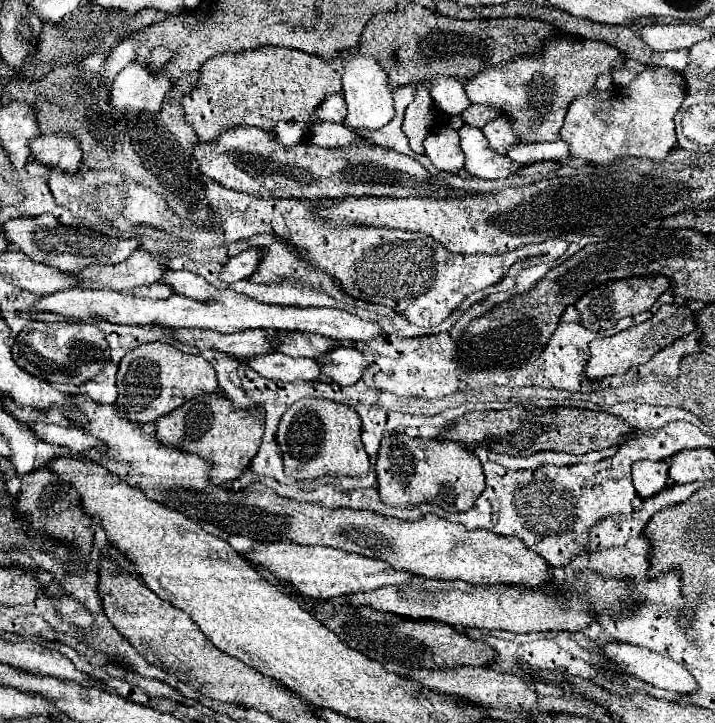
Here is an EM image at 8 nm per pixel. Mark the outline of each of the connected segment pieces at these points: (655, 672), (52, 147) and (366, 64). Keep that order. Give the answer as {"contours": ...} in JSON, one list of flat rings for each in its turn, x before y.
{"contours":[[[613,642,603,644,601,652,613,660,619,668,627,674,637,676,643,682,649,682,657,688,675,692,675,694,693,694,697,692,695,678,669,656,657,654,649,648,627,644,627,642]],[[65,134,37,136,31,142,29,150,33,160,49,168,59,168,63,172,77,172,81,166,81,150,77,146,77,140]],[[355,52,345,60,343,72,343,94,347,100,347,118,345,126,353,132,367,132,379,130,393,118,393,96,387,82,385,70,377,64,375,58,369,58,361,52]]]}

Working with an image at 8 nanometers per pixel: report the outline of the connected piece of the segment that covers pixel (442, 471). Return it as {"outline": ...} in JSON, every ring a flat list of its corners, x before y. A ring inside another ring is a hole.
{"outline":[[405,434,387,436,377,456,377,490,381,502,411,510,417,504,437,504,447,512,467,512,475,508,477,498,485,490,481,462,457,442,415,440]]}

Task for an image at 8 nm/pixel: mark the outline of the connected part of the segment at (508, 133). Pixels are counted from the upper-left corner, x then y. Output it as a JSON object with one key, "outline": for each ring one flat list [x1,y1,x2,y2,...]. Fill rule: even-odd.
{"outline":[[501,116,497,120,491,120,485,128,483,128,485,138,489,140,489,148,495,150,497,154,505,156,507,146,515,144,517,138,513,134,513,130,509,130,509,122,505,122]]}

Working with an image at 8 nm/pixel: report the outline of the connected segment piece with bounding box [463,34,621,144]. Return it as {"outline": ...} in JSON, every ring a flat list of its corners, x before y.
{"outline":[[561,34,559,40,547,42,545,50,539,52,537,58,533,58,533,60,529,56,517,56,519,60,513,60,513,62,505,64,507,63,507,52,487,53,490,63,498,66,485,68,475,78,463,82,467,98,473,104,483,104,483,106,491,106,491,108,499,110,517,130,525,130,523,134,529,134,529,138,533,138,527,144,533,144,533,142,555,142,555,140,559,140,559,130,563,126,565,114,569,110,569,104,577,96,587,96,593,90,597,76,611,72,613,64,621,56,621,52,617,52,613,46,607,46,605,42,577,38,575,34]]}

